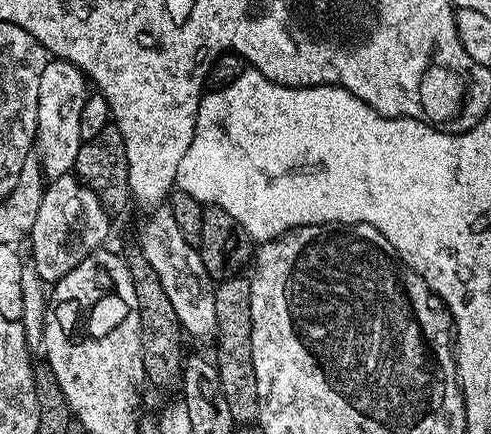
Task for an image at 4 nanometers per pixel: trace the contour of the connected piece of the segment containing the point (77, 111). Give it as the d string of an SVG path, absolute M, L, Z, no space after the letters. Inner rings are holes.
M50 59L40 75L39 92L37 94L37 133L34 135L32 148L35 160L38 159L39 168L45 178L58 178L69 174L75 165L76 155L84 142L82 136L82 113L86 105L86 87L88 81L78 67L65 59Z

